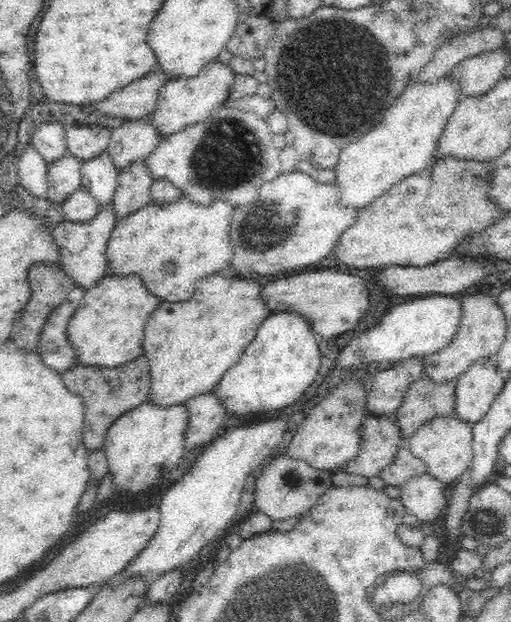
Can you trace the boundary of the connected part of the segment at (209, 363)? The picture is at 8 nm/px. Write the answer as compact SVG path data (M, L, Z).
M219 275L208 276L202 278L193 297L186 302L169 302L160 303L146 319L143 326L143 339L141 342L141 358L147 366L147 391L144 395L145 404L153 406L153 408L174 408L174 406L181 406L190 398L196 398L202 396L202 394L210 393L213 386L219 381L219 378L233 365L238 362L244 347L254 338L260 323L270 314L265 310L264 305L257 300L257 294L259 293L259 286L254 284L256 281L250 282L250 284L244 284L241 280L238 280L235 276L230 278L223 278Z

